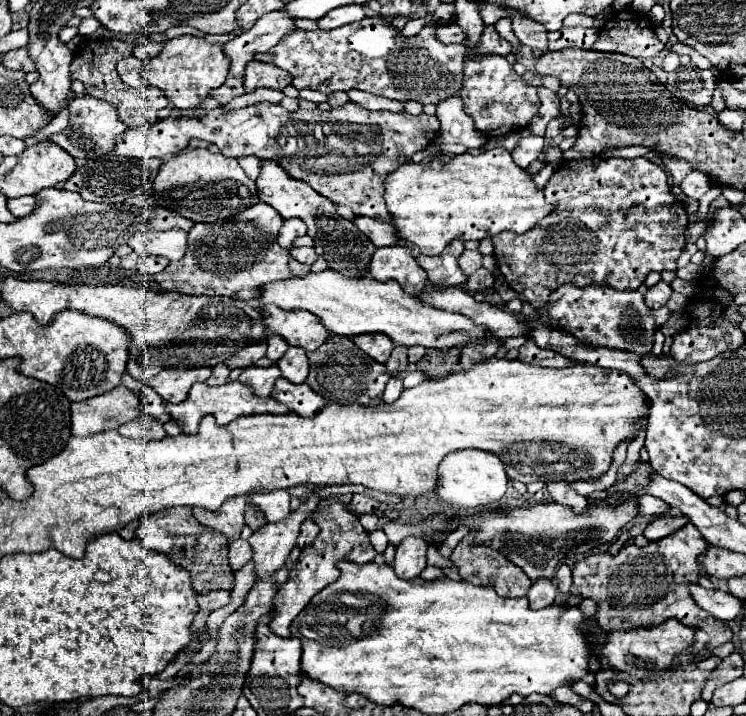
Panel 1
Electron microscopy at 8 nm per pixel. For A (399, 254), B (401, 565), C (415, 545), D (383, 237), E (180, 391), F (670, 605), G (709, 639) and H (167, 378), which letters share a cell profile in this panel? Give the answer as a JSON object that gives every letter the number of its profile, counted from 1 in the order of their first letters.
{"A":1,"B":2,"C":2,"D":3,"E":4,"F":5,"G":5,"H":4}

